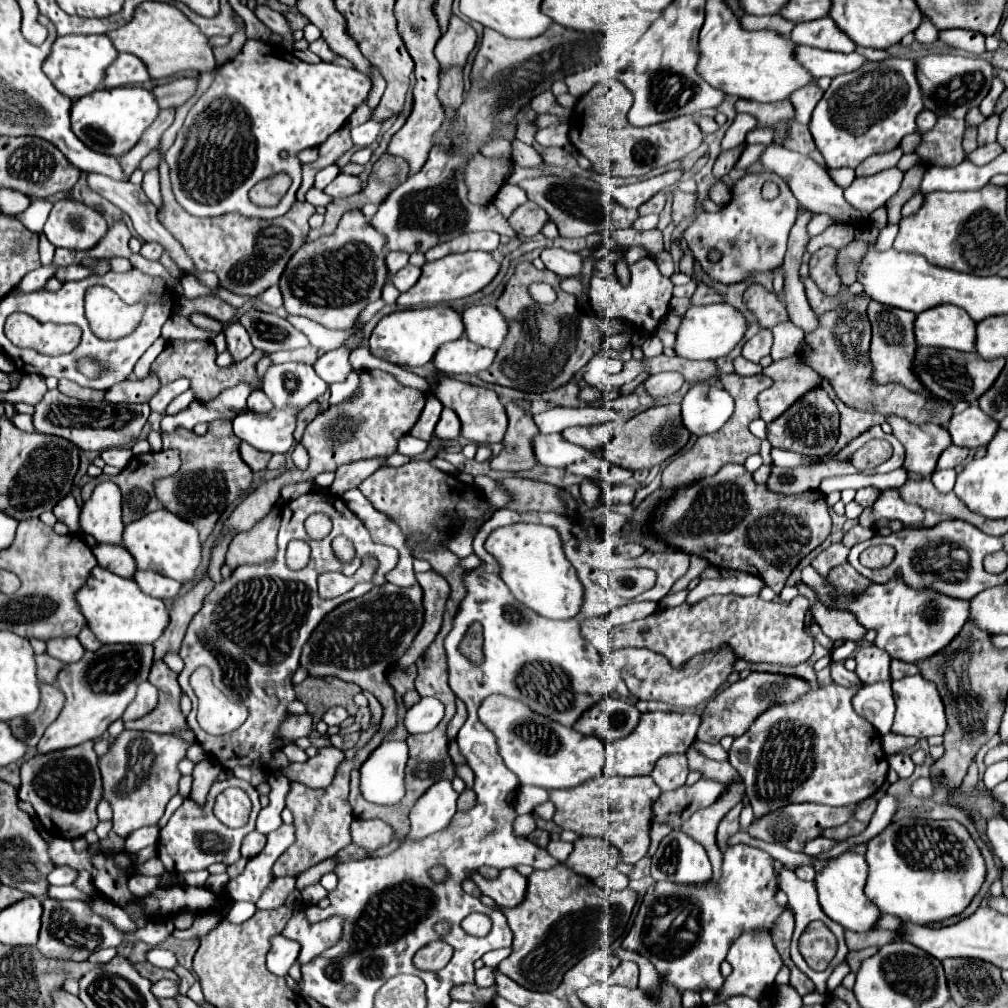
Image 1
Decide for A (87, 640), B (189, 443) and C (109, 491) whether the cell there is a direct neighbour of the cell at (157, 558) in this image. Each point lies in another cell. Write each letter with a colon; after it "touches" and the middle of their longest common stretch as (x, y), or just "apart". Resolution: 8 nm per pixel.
A: apart
B: touches (186, 521)
C: touches (123, 534)

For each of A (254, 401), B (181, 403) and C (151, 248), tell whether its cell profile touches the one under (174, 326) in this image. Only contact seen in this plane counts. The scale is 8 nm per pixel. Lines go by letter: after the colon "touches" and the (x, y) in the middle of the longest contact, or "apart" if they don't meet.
A: apart
B: apart
C: apart

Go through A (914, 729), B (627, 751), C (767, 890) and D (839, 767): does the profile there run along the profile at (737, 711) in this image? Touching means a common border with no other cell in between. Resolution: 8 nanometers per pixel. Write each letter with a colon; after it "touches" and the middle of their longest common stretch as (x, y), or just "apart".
A: apart
B: touches (698, 726)
C: apart
D: touches (768, 709)

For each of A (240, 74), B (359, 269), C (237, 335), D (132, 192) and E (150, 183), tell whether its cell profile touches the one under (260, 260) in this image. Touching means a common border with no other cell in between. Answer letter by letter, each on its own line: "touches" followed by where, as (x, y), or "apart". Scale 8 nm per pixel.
A: touches (217, 215)
B: touches (290, 259)
C: apart
D: touches (178, 241)
E: touches (159, 191)

